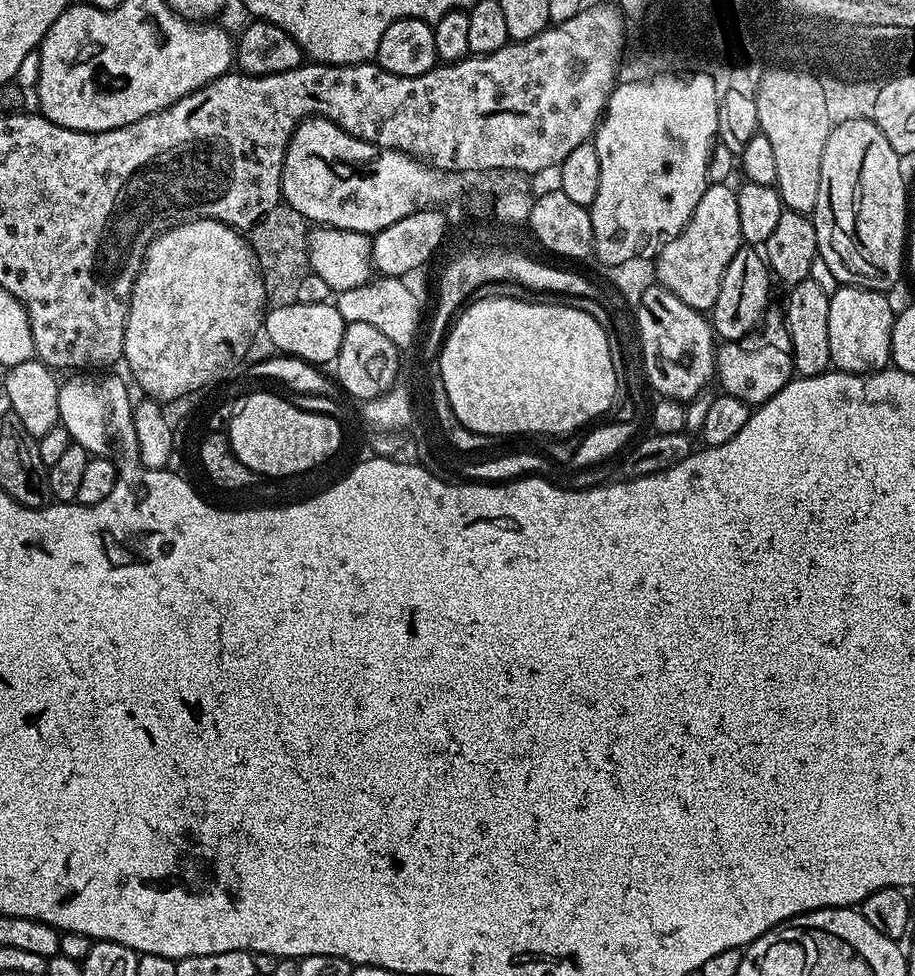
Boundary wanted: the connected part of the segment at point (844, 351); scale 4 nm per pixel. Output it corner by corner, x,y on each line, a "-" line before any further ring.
849,284
837,287
829,295
830,358
832,368
842,372
867,374
889,367
892,358
892,322
894,307
885,293
855,288

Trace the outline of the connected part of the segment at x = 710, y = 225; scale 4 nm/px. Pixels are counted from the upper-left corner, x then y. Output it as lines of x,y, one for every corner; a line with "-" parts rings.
727,183
709,184
708,188
702,194
690,222
686,222
683,230
674,237
673,240
665,242
664,247
660,249
655,257
656,276
655,279
670,294
678,294
686,306
705,314
711,313
714,302
718,302
718,290
722,286
722,278
726,274
726,266
730,266
730,258
742,247
740,235
742,230
738,226
738,198
736,197
736,188

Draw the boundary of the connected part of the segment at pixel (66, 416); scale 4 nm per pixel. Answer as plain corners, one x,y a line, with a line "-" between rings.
72,374
68,381
60,384
58,394
58,414
60,423
67,432
79,434
79,432
116,432
120,440
135,441
136,429
134,421
134,400
128,397
128,388
120,376
108,376
112,374

